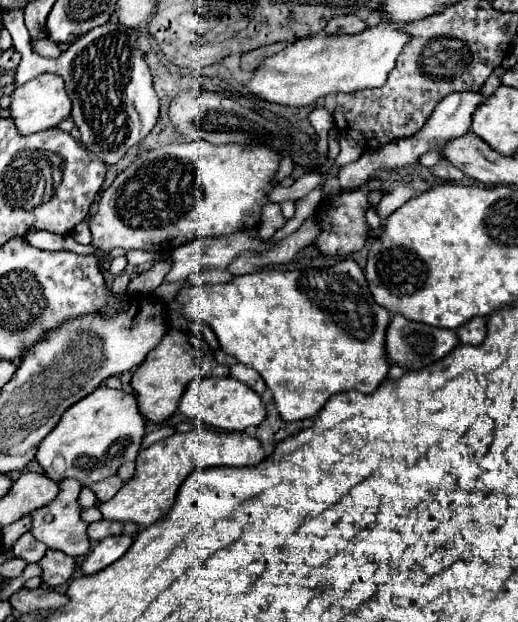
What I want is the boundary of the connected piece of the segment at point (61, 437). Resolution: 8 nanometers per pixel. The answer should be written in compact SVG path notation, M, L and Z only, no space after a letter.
M99 386L91 396L73 404L61 416L55 430L43 438L37 448L37 462L51 480L75 478L81 486L89 486L117 474L121 464L137 458L145 436L145 422L133 394Z

